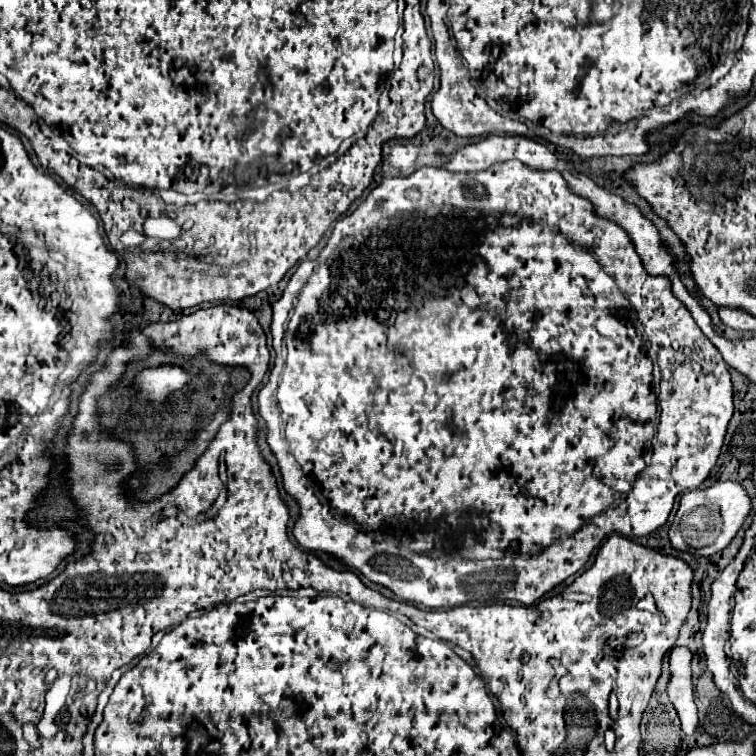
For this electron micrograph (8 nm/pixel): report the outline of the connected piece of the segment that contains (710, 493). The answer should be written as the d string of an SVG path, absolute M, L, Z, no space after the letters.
M733 481L715 483L709 489L687 491L679 501L679 509L675 513L673 525L669 527L671 547L677 549L677 551L697 549L705 557L715 555L731 543L731 539L741 529L741 525L743 525L745 517L749 515L749 511L751 511L749 495L745 493L745 489L739 483L733 483Z

